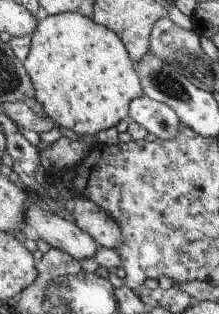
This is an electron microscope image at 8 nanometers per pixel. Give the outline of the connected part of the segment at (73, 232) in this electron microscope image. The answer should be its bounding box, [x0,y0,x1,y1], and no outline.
[25,206,98,259]

